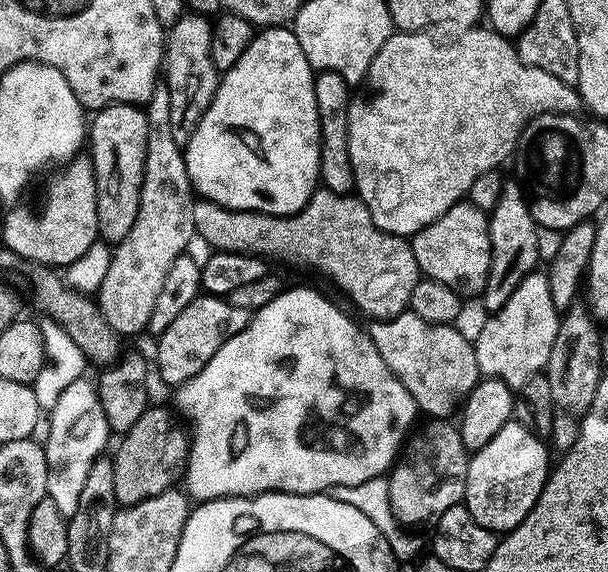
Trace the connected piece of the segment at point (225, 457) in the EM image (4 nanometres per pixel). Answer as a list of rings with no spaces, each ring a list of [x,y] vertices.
[[[290,288],[287,290],[279,290],[276,298],[272,298],[272,302],[268,302],[268,306],[260,306],[258,311],[251,315],[250,321],[244,326],[244,330],[240,330],[240,334],[236,334],[232,338],[228,338],[228,342],[224,342],[224,346],[220,346],[220,350],[216,350],[216,354],[212,354],[212,358],[208,358],[208,366],[204,366],[204,370],[200,370],[200,374],[196,374],[191,380],[185,380],[183,384],[177,385],[174,396],[173,407],[179,413],[190,419],[189,427],[192,431],[189,433],[190,450],[186,457],[186,466],[184,469],[184,491],[191,501],[205,502],[207,500],[225,500],[227,498],[258,498],[264,492],[292,492],[295,496],[303,498],[309,497],[311,494],[322,494],[327,490],[336,486],[356,486],[360,482],[368,482],[377,476],[386,476],[390,469],[393,468],[395,460],[398,459],[399,452],[402,451],[402,445],[407,439],[408,433],[415,427],[414,419],[420,416],[416,402],[412,398],[412,394],[408,394],[408,390],[404,390],[404,382],[400,382],[400,378],[396,378],[396,374],[392,374],[392,370],[388,370],[388,366],[384,362],[384,358],[380,358],[380,350],[376,350],[376,346],[370,341],[370,333],[365,327],[362,328],[354,320],[349,320],[332,301],[326,296],[321,296],[314,288]]]

